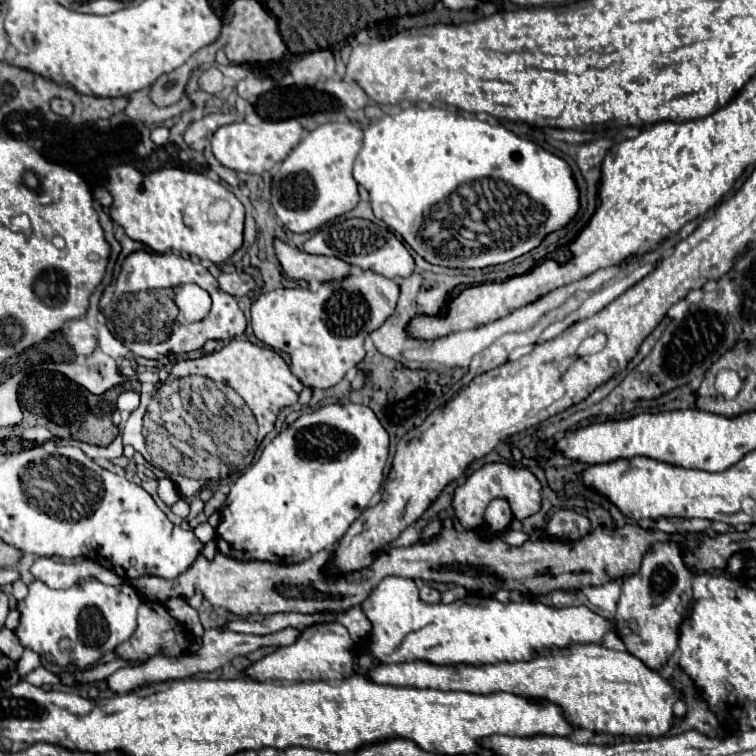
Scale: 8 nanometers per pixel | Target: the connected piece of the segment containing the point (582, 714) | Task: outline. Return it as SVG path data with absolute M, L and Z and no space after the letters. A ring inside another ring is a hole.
M577 644L569 648L551 648L543 654L535 656L529 662L499 662L499 664L483 664L483 666L431 666L429 662L411 662L411 664L377 664L367 676L373 682L383 682L391 686L415 686L415 688L435 688L435 690L463 690L473 694L493 694L493 692L513 692L525 698L547 698L551 702L559 702L563 712L577 728L599 730L615 736L665 736L673 722L673 704L681 700L681 694L673 688L671 678L661 676L659 670L647 668L639 658L629 652L619 652L611 648L603 648L601 644Z

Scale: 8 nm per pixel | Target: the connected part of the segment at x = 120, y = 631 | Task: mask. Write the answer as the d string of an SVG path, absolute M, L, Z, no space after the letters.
M93 578L93 580L83 580L81 584L71 586L69 590L53 590L47 584L35 580L29 586L27 598L17 604L17 608L21 612L21 620L19 620L19 626L15 628L15 634L19 636L19 640L25 648L35 650L43 658L51 656L55 660L55 664L59 664L59 666L75 664L79 668L85 668L85 666L93 666L99 658L113 652L121 642L125 642L133 634L133 630L137 626L139 604L141 604L141 598L139 598L137 590L127 582L119 584L119 586L107 586Z

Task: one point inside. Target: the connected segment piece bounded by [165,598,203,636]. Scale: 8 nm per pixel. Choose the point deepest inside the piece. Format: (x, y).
(178, 608)

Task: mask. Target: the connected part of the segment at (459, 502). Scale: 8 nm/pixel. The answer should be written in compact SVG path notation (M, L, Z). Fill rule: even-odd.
M505 462L499 464L487 464L481 470L477 470L475 474L471 474L463 486L459 486L455 490L455 498L453 498L453 508L457 512L457 518L461 520L461 524L465 528L479 528L483 522L483 512L487 508L487 504L493 498L505 498L511 504L513 516L517 520L525 520L527 516L531 516L533 512L539 510L541 506L541 484L539 480L525 468L513 468Z

